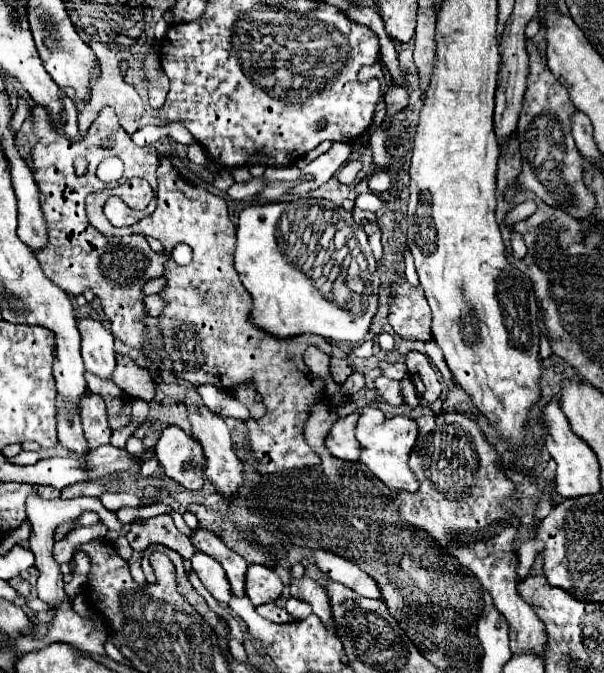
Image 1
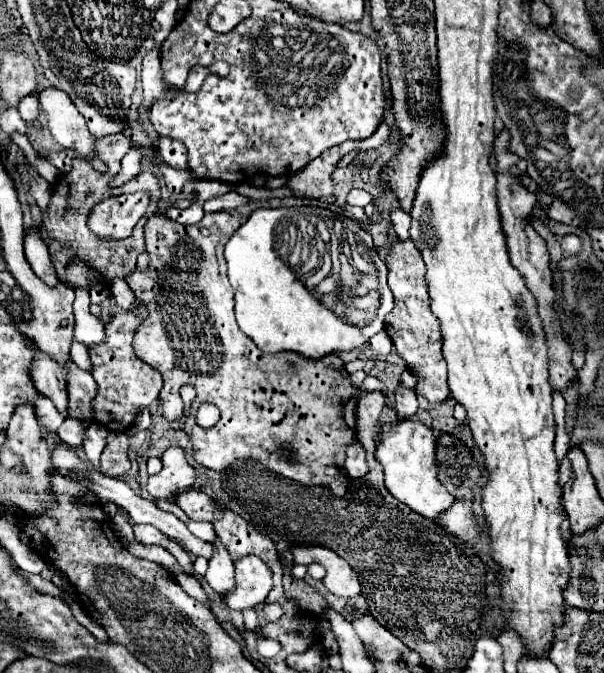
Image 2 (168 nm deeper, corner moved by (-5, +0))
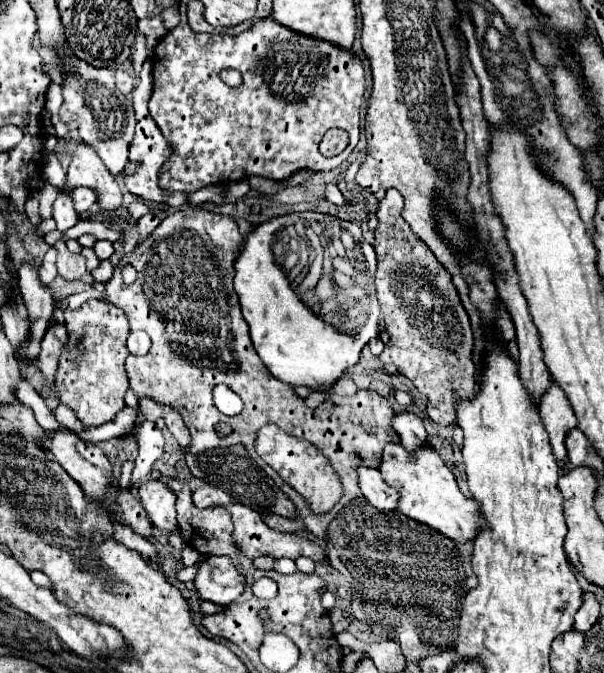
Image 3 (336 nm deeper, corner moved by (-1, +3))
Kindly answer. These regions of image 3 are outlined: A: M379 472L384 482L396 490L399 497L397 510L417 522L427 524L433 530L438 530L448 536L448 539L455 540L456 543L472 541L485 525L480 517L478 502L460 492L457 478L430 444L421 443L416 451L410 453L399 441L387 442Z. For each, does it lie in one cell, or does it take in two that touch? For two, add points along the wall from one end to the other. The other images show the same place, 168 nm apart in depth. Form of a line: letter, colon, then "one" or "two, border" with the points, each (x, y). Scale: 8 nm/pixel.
A: one

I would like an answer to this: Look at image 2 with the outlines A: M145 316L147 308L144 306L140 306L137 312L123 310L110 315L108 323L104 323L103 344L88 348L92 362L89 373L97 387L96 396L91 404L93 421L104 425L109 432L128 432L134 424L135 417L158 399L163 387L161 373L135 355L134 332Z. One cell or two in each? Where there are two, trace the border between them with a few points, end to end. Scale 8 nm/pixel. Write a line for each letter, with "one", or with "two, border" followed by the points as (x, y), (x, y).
A: one

